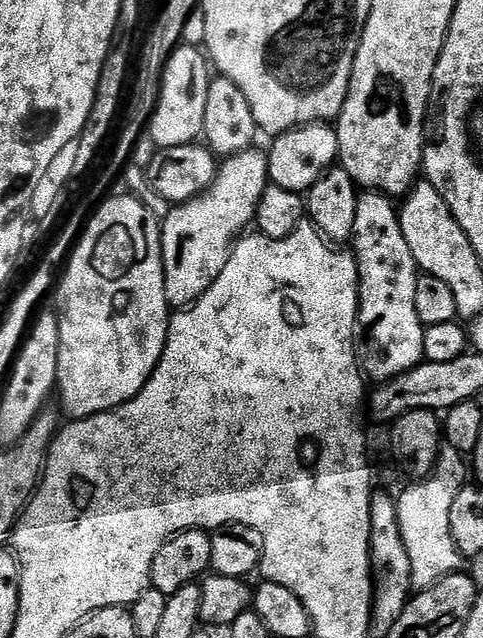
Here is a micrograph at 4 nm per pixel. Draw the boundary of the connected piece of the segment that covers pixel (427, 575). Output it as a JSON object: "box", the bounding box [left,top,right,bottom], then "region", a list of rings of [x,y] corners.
{"box":[396,445,467,591],"region":[[[442,445],[437,455],[437,465],[428,478],[414,481],[396,499],[399,528],[403,532],[403,544],[407,544],[407,556],[411,556],[411,580],[414,591],[430,590],[433,585],[462,569],[463,559],[451,536],[451,503],[467,484],[466,455],[454,446]]]}

